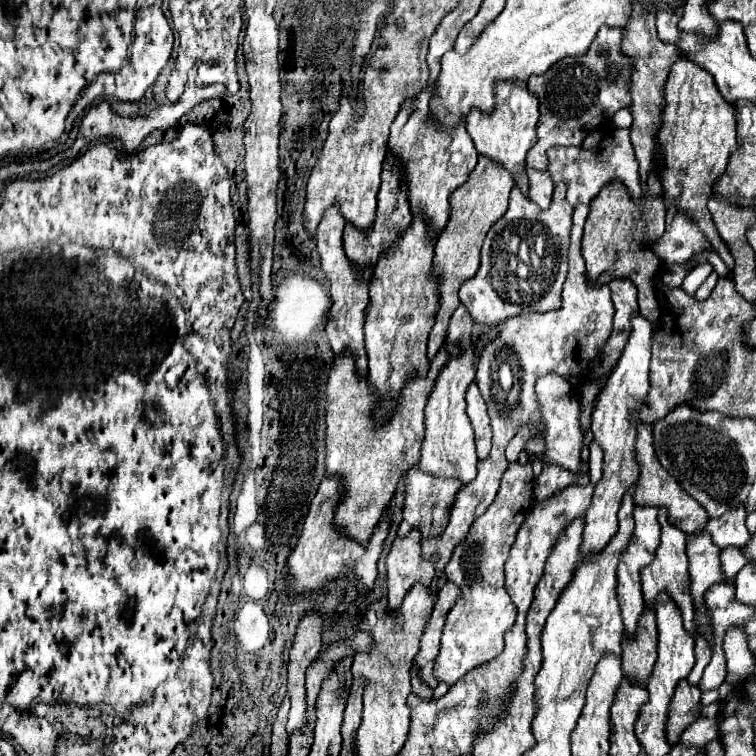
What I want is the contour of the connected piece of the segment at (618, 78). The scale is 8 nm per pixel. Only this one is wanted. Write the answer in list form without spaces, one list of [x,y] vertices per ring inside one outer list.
[[[599,28],[591,48],[585,56],[573,62],[557,62],[551,72],[543,76],[533,76],[527,82],[529,92],[539,98],[539,122],[537,122],[537,142],[527,152],[527,168],[545,170],[547,168],[547,148],[551,146],[579,146],[583,138],[593,132],[611,116],[631,104],[631,92],[627,92],[627,80],[631,80],[631,60],[621,52],[623,28]]]

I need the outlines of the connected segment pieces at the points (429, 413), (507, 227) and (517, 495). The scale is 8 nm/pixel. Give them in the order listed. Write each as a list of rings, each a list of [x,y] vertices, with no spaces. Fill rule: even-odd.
[[[467,348],[467,352],[459,352],[459,356],[451,356],[443,370],[439,372],[433,392],[429,396],[425,408],[425,440],[421,448],[419,468],[423,472],[447,478],[459,478],[463,484],[471,482],[477,474],[477,454],[473,444],[473,428],[465,414],[465,392],[467,386],[475,380],[477,354],[475,348]]]
[[[557,184],[553,202],[549,210],[538,210],[538,206],[525,198],[519,188],[511,190],[509,196],[509,208],[503,218],[499,218],[481,248],[481,266],[477,274],[461,284],[459,298],[463,304],[467,304],[469,314],[473,316],[475,324],[501,324],[505,318],[529,314],[529,312],[547,312],[561,306],[561,288],[565,282],[565,248],[569,248],[569,232],[571,232],[571,216],[573,206],[565,200],[567,184]]]
[[[509,464],[503,478],[501,478],[501,488],[497,492],[497,498],[493,500],[493,504],[487,508],[485,514],[475,518],[475,522],[471,524],[471,532],[467,534],[465,540],[459,542],[459,546],[455,546],[455,554],[447,562],[447,568],[445,568],[447,578],[459,586],[461,598],[457,600],[457,604],[447,614],[443,636],[441,636],[441,650],[439,650],[437,664],[435,664],[435,676],[437,676],[437,680],[441,680],[449,686],[459,682],[467,672],[475,670],[477,666],[487,664],[489,660],[497,658],[505,648],[505,634],[515,624],[517,608],[507,594],[503,566],[505,566],[505,560],[507,560],[509,550],[515,542],[515,536],[517,536],[523,520],[527,518],[531,506],[533,506],[533,472],[531,472],[531,466]]]

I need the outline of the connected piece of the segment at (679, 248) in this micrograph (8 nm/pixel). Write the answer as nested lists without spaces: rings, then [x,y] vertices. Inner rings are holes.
[[[679,212],[669,222],[663,238],[653,244],[653,250],[665,264],[679,264],[701,250],[711,250],[711,246],[707,244],[707,238],[697,230],[697,226]]]

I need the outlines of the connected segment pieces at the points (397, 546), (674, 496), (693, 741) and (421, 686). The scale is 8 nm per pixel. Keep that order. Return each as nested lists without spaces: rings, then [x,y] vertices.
[[[411,528],[411,532],[405,538],[395,538],[385,564],[387,564],[387,584],[389,584],[387,598],[391,610],[397,610],[401,606],[403,596],[417,580],[429,586],[435,576],[435,558],[423,560],[421,556],[419,528]]]
[[[637,422],[637,460],[639,460],[639,480],[637,480],[637,490],[635,490],[635,504],[637,506],[653,506],[653,508],[667,508],[667,516],[669,516],[669,524],[677,526],[681,532],[685,532],[687,536],[693,536],[697,532],[701,532],[705,528],[705,524],[709,522],[709,516],[705,512],[705,508],[691,500],[691,496],[687,496],[687,492],[683,492],[683,488],[679,488],[677,480],[659,464],[655,450],[653,450],[653,426],[649,424],[641,424]]]
[[[697,718],[681,736],[681,744],[687,746],[705,746],[713,738],[717,738],[719,728],[713,718]]]
[[[413,664],[411,666],[412,692],[423,700],[431,700],[433,698],[433,690],[419,680],[416,674],[417,670],[419,670],[417,664]]]

